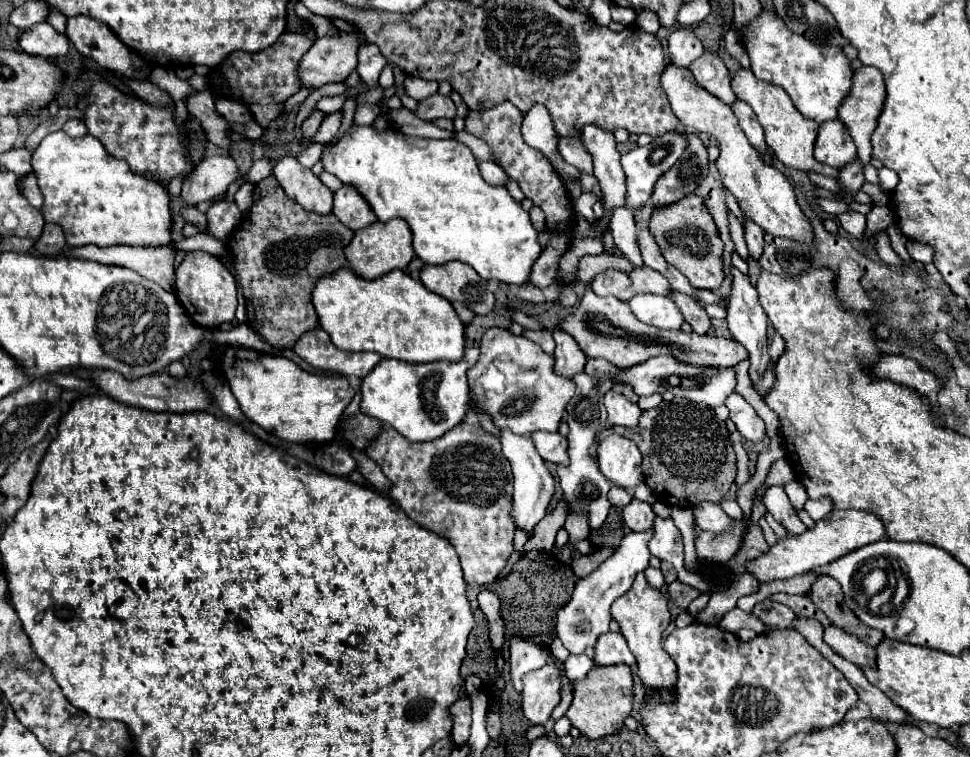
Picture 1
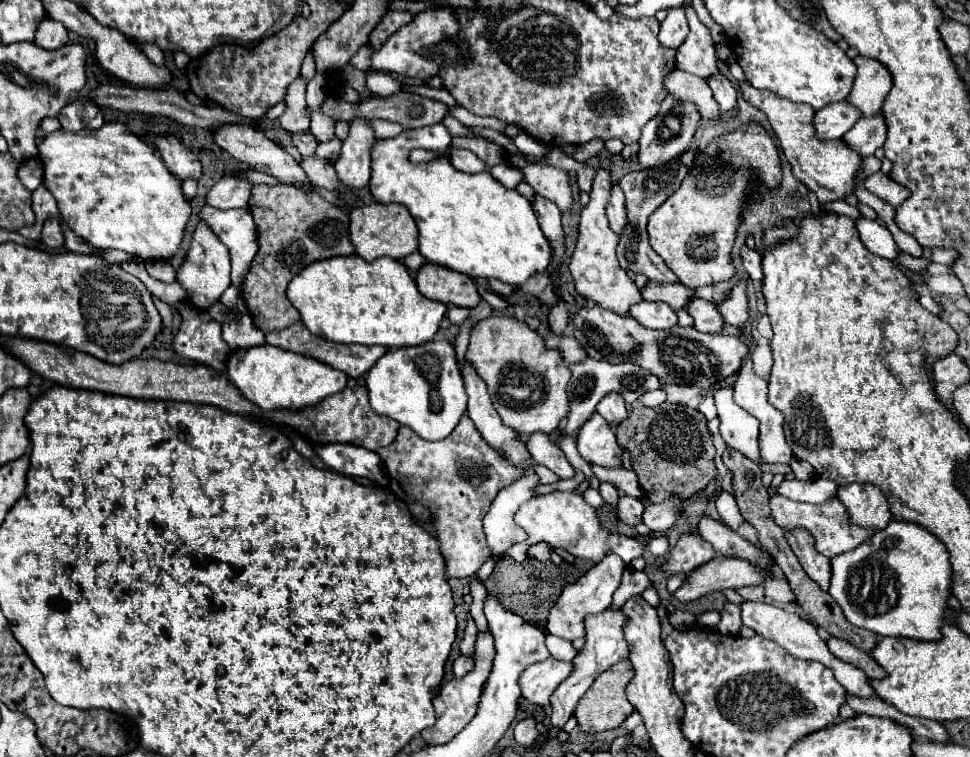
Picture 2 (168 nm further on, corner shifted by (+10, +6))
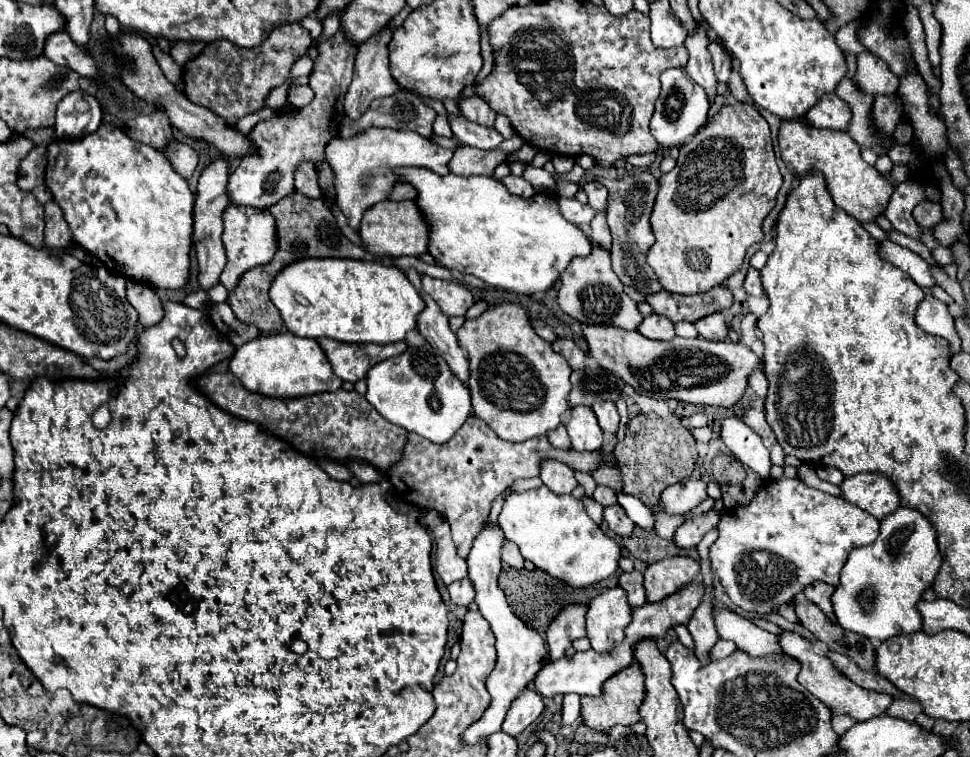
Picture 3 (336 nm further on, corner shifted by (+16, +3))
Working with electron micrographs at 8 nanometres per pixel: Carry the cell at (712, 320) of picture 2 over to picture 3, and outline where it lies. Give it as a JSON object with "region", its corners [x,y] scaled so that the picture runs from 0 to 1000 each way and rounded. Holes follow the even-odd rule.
{"region":[[[734,413],[715,427],[718,437],[722,445],[732,448],[732,450],[744,450],[751,445],[751,429],[746,424],[744,413]]]}

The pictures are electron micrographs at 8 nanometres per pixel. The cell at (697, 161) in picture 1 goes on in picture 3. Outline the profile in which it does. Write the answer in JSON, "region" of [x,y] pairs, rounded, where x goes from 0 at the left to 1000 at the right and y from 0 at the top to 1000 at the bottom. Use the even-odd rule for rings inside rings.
{"region":[[[662,226],[656,231],[645,231],[639,236],[621,236],[625,250],[629,252],[627,258],[627,297],[631,305],[631,355],[639,366],[643,376],[654,379],[660,387],[676,387],[682,382],[678,374],[674,358],[666,347],[668,329],[674,321],[674,310],[670,303],[670,281],[674,276],[674,266],[680,250],[678,236],[670,226]]]}

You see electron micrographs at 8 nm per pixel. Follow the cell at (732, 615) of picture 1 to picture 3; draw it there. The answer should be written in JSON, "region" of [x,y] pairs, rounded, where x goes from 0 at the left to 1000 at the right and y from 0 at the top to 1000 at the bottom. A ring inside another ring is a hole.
{"region":[[[806,831],[806,836],[802,839],[802,852],[804,857],[814,865],[814,868],[821,868],[825,876],[827,876],[827,889],[829,894],[825,894],[823,900],[839,918],[843,921],[847,929],[852,929],[858,942],[872,942],[872,945],[878,945],[880,950],[885,952],[895,952],[899,947],[905,947],[913,939],[913,934],[920,929],[920,921],[918,918],[911,918],[911,915],[901,915],[901,913],[895,913],[882,902],[878,902],[874,894],[870,894],[870,889],[866,889],[862,884],[862,878],[854,871],[854,868],[847,868],[847,865],[841,865],[839,863],[839,852],[829,844],[827,839],[819,836],[819,834],[810,834]]]}

